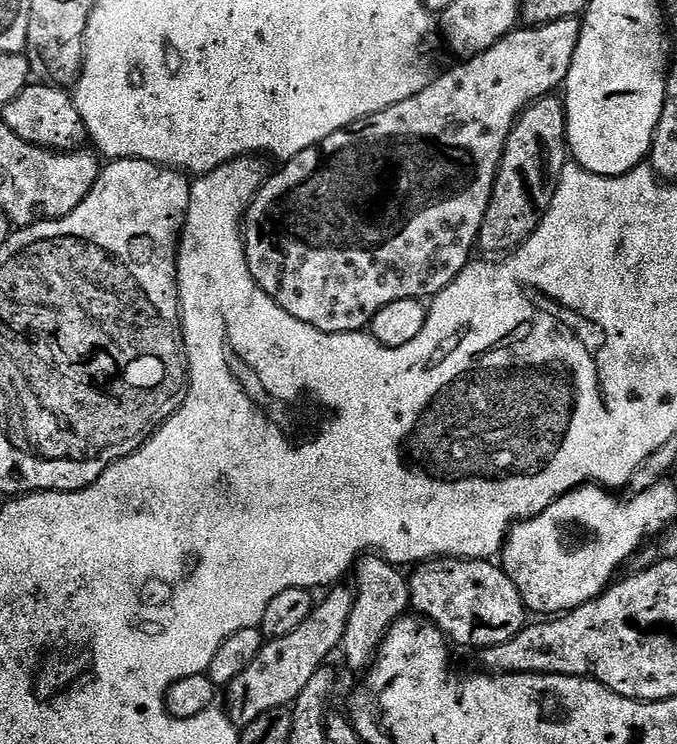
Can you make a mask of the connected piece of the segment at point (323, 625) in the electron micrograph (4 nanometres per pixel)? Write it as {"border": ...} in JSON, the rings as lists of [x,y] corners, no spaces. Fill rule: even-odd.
{"border":[[[344,586],[333,587],[325,600],[315,601],[311,614],[306,618],[306,622],[302,622],[302,626],[298,626],[298,630],[276,640],[268,640],[254,660],[227,685],[226,716],[231,723],[243,726],[254,722],[254,718],[258,718],[258,714],[266,710],[291,705],[292,701],[298,698],[298,694],[302,694],[302,689],[305,688],[306,682],[310,682],[310,677],[327,661],[324,659],[335,648],[337,651],[343,645],[354,592],[351,587],[340,587]]]}

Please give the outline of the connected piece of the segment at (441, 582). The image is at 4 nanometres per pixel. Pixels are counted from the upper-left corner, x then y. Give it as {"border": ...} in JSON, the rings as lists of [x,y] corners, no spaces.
{"border":[[[429,558],[415,565],[407,577],[411,611],[435,624],[453,645],[483,650],[508,642],[524,629],[526,609],[512,579],[499,563],[492,563],[496,562]]]}

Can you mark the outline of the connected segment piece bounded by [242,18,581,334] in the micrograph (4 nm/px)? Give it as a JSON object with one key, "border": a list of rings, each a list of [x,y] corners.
{"border":[[[571,18],[513,30],[507,36],[503,36],[494,46],[490,46],[490,50],[469,55],[465,59],[468,60],[465,64],[460,64],[457,68],[442,73],[441,76],[439,73],[422,91],[330,134],[322,142],[302,150],[302,154],[287,161],[281,167],[284,168],[281,172],[273,171],[256,191],[247,212],[242,217],[244,257],[253,282],[267,296],[274,298],[276,305],[282,310],[286,310],[286,314],[290,314],[294,318],[298,318],[298,322],[306,322],[326,334],[359,332],[367,329],[372,323],[374,314],[378,314],[378,310],[382,310],[382,306],[390,306],[390,302],[420,300],[437,296],[473,259],[472,248],[474,252],[478,244],[482,218],[486,214],[486,206],[490,202],[492,183],[496,180],[496,171],[500,165],[500,158],[504,153],[506,138],[512,129],[512,124],[529,104],[540,100],[543,96],[555,93],[563,85],[570,70],[570,62],[574,58],[574,50],[580,41],[580,25],[579,19]]]}

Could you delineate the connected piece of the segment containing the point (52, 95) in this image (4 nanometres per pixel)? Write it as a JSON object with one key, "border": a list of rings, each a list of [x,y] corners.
{"border":[[[51,82],[29,83],[12,102],[2,106],[2,118],[22,142],[30,142],[39,148],[50,148],[54,152],[70,152],[88,140],[88,131],[78,114],[78,106],[71,91]]]}

